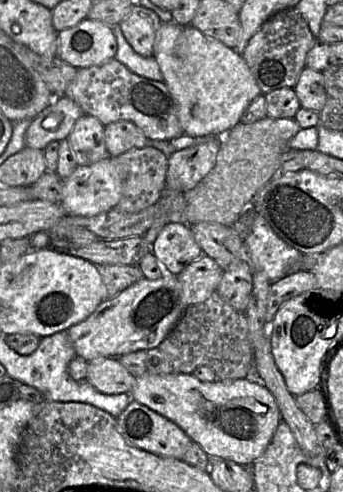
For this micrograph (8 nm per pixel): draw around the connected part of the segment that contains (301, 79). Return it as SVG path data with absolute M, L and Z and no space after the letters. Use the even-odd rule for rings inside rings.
M305 67L298 77L294 91L302 108L320 112L326 103L325 78L320 71Z

